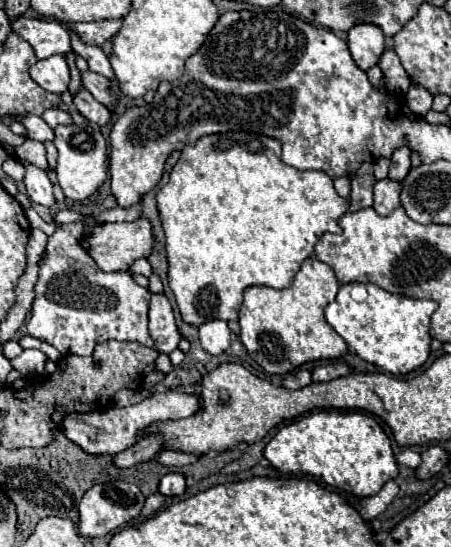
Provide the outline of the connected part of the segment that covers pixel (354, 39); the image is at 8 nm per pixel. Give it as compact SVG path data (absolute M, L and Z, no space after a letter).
M356 24L348 30L348 48L354 62L362 70L368 70L378 64L386 48L386 36L376 24Z

